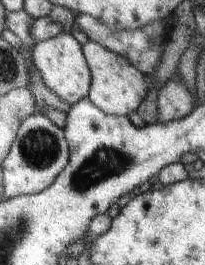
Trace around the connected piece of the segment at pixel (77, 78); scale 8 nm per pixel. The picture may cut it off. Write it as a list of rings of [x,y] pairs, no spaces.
[[[65,31],[60,36],[37,43],[32,50],[32,58],[44,84],[54,94],[58,94],[60,100],[64,100],[66,104],[72,106],[82,99],[89,98],[93,85],[93,72],[90,70],[89,60],[85,56],[82,45],[71,33]]]

